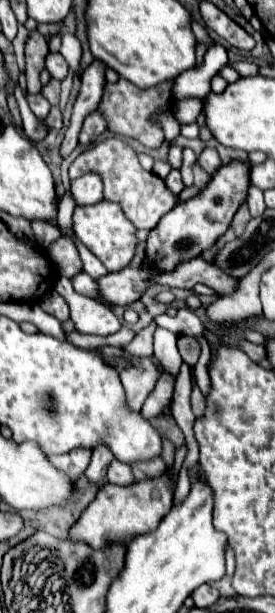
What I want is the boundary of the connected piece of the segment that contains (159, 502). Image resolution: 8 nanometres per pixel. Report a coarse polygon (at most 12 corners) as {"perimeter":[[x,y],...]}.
{"perimeter":[[171,474],[105,484],[71,528],[93,548],[153,532]]}

